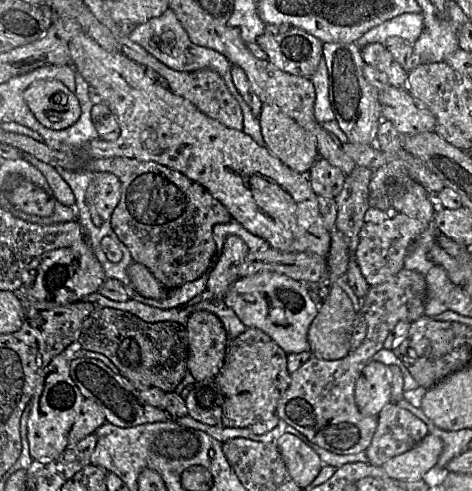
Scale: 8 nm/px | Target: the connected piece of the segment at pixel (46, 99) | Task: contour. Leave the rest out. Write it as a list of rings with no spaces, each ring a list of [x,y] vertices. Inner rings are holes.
[[[58,80],[33,82],[23,98],[36,119],[49,129],[66,129],[81,115],[77,97]]]

